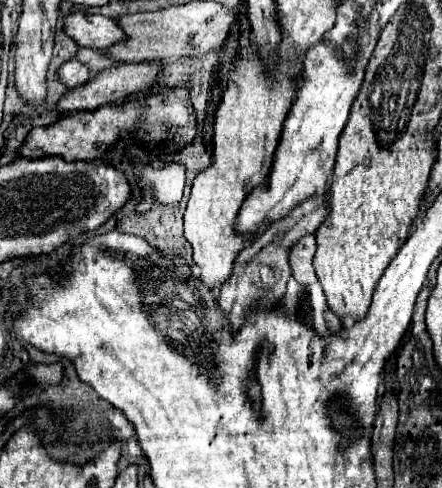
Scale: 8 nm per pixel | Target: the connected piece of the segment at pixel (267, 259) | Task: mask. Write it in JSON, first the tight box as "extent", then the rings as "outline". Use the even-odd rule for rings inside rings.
{"extent":[219,194,325,330],"outline":[[[325,194],[317,196],[313,200],[307,200],[305,204],[297,206],[285,220],[269,226],[263,234],[259,234],[253,244],[248,245],[239,252],[231,276],[223,282],[221,294],[219,294],[219,304],[225,310],[229,324],[233,330],[241,328],[241,322],[245,322],[245,310],[247,306],[253,306],[257,300],[267,302],[269,296],[279,296],[285,294],[287,280],[291,276],[291,266],[289,266],[289,250],[307,232],[313,234],[317,224],[325,220]]]}

